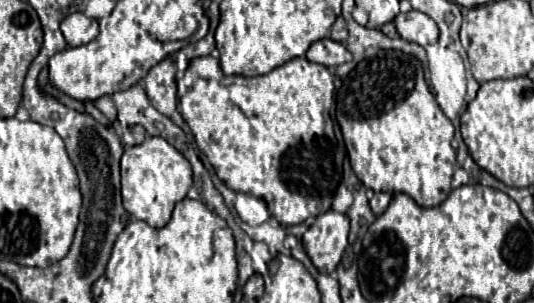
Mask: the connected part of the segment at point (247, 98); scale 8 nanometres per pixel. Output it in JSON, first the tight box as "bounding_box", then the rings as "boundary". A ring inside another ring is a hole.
{"bounding_box":[177,56,342,226],"boundary":[[[212,56],[194,58],[177,81],[177,109],[190,126],[198,150],[214,166],[216,176],[234,192],[252,194],[268,204],[270,216],[282,226],[294,226],[310,216],[330,210],[336,188],[342,180],[342,162],[336,166],[338,144],[334,134],[326,134],[324,104],[334,94],[332,74],[326,66],[306,58],[294,58],[264,76],[224,76]]]}

